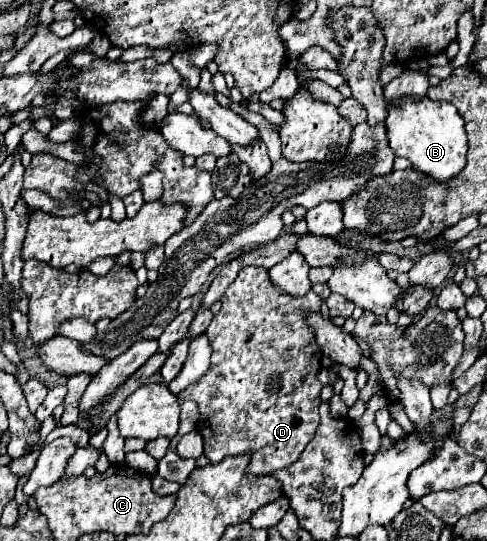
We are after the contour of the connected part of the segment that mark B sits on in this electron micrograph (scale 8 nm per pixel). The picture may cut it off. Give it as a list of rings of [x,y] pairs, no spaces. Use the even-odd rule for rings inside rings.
[[[425,96],[419,98],[419,102],[405,100],[401,108],[389,108],[385,126],[395,156],[407,158],[411,166],[427,178],[445,184],[463,172],[467,164],[467,134],[463,118],[453,104],[433,102]]]

